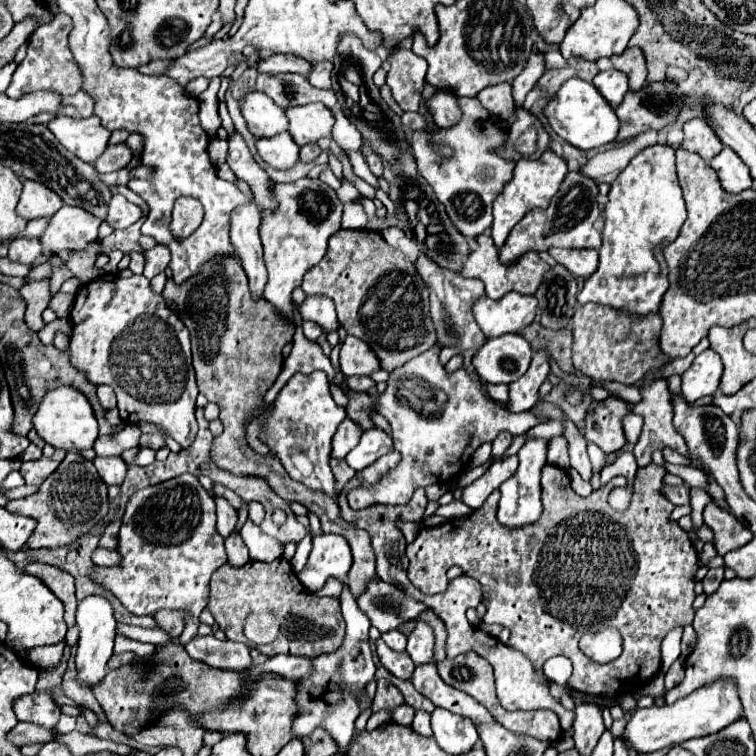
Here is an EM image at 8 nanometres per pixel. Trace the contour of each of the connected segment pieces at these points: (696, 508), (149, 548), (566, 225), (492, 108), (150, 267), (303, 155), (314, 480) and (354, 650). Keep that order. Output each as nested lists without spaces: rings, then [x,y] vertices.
[[[699,488],[690,489],[690,505],[692,507],[692,521],[696,529],[700,527],[703,523],[703,509],[704,507],[712,501],[712,498],[706,491]]]
[[[194,475],[136,491],[126,505],[118,533],[116,551],[122,561],[112,567],[94,567],[92,581],[110,591],[134,615],[154,615],[162,609],[184,611],[184,621],[192,623],[192,629],[184,629],[178,638],[185,646],[198,633],[198,617],[210,597],[210,577],[226,563],[224,539],[218,537],[214,517],[216,503]]]
[[[568,173],[566,179],[560,185],[560,191],[550,201],[548,209],[532,209],[510,233],[506,245],[498,249],[500,263],[512,265],[528,251],[548,251],[550,247],[562,247],[562,249],[600,249],[600,231],[596,229],[596,219],[600,219],[600,207],[596,203],[598,185],[580,175],[580,173]]]
[[[500,83],[494,87],[482,89],[482,93],[478,93],[478,101],[492,115],[512,115],[514,113],[514,99],[510,97],[510,83]]]
[[[156,245],[154,249],[144,251],[144,265],[146,265],[144,267],[144,277],[146,279],[156,277],[158,273],[162,273],[168,267],[170,259],[162,259],[162,255],[170,257],[170,253],[168,253],[168,249],[164,245]]]
[[[316,143],[302,145],[302,147],[300,147],[300,161],[314,161],[320,153],[322,153],[322,149],[320,149]]]
[[[294,373],[292,379],[278,393],[272,411],[260,427],[258,437],[262,443],[268,445],[270,453],[282,463],[282,467],[294,481],[336,497],[334,475],[330,471],[330,445],[338,425],[344,419],[346,411],[334,403],[326,373]]]
[[[348,585],[342,589],[338,599],[340,599],[342,615],[346,619],[344,645],[342,645],[342,649],[338,649],[338,653],[330,653],[326,657],[312,659],[314,673],[310,677],[298,681],[296,703],[298,703],[300,713],[294,719],[294,731],[302,737],[302,735],[312,733],[316,727],[324,727],[326,731],[332,733],[334,741],[338,741],[338,747],[342,751],[350,743],[350,739],[354,735],[354,721],[360,715],[356,697],[366,687],[366,683],[374,679],[376,667],[372,661],[370,643],[368,643],[368,629],[370,629],[368,617],[358,609],[354,595],[348,591]]]

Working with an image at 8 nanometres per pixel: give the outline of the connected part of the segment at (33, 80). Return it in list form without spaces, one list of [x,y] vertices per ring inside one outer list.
[[[66,13],[54,15],[54,21],[50,25],[42,25],[42,29],[36,29],[28,43],[28,55],[26,59],[16,67],[12,75],[12,83],[6,89],[6,95],[12,99],[20,99],[26,93],[32,91],[52,91],[62,97],[74,95],[82,87],[82,75],[78,69],[78,63],[74,61],[70,49],[68,49],[68,35],[72,29],[70,17]]]

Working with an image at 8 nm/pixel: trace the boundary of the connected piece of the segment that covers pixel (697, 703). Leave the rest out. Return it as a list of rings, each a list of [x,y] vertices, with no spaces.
[[[716,681],[714,685],[694,691],[688,697],[676,701],[674,705],[636,709],[624,727],[622,741],[636,753],[652,753],[652,751],[658,751],[662,747],[668,747],[668,745],[674,745],[680,741],[718,733],[720,729],[732,725],[734,721],[738,721],[742,717],[744,717],[744,709],[742,709],[742,703],[738,701],[734,683]]]

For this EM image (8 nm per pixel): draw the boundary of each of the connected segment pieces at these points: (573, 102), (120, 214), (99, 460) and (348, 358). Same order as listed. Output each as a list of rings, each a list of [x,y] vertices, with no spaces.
[[[576,77],[562,83],[558,93],[546,103],[544,115],[554,133],[578,149],[602,147],[606,143],[612,143],[618,135],[618,117],[614,117],[614,109],[606,99],[602,99],[592,83]]]
[[[112,195],[110,203],[108,203],[108,215],[106,215],[106,223],[114,229],[126,229],[132,223],[136,223],[138,219],[142,219],[142,211],[138,205],[130,203],[126,197],[122,195]]]
[[[94,457],[92,463],[106,485],[122,483],[122,477],[126,475],[126,463],[120,457]]]
[[[346,335],[340,343],[340,371],[350,375],[370,375],[378,371],[378,359],[370,353],[370,347],[354,335]]]

